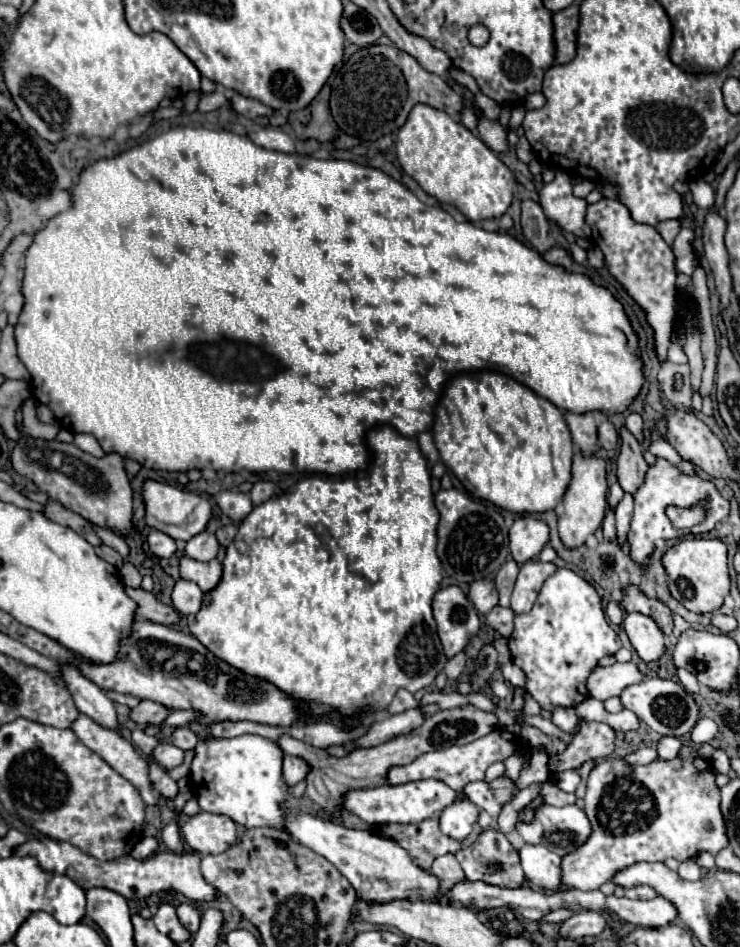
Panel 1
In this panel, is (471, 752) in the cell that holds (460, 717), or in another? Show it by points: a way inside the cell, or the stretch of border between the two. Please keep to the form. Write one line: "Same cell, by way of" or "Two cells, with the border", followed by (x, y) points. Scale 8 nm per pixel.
Two cells, with the border (416, 759), (430, 751), (445, 749), (446, 747), (452, 747), (452, 745), (471, 743), (476, 741), (476, 739), (489, 735), (494, 729), (500, 727)

